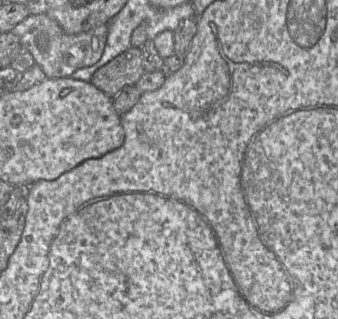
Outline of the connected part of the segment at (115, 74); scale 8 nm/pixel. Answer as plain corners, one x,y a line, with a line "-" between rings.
131,46
100,67
89,82
108,97
114,98
123,88
135,85
144,73
141,49

